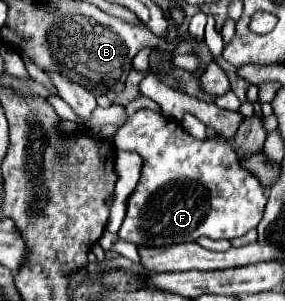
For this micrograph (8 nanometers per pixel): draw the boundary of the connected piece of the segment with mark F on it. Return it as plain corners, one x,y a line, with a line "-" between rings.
140,109
118,129
114,143
118,149
138,153
144,161
136,191
126,201
126,217
118,231
122,241
130,241
138,247
166,247
176,243
192,243
204,235
210,239
234,239
260,223
266,205
264,189
258,179
240,167
230,141
218,139
216,135
198,141
176,121
170,121
150,109

